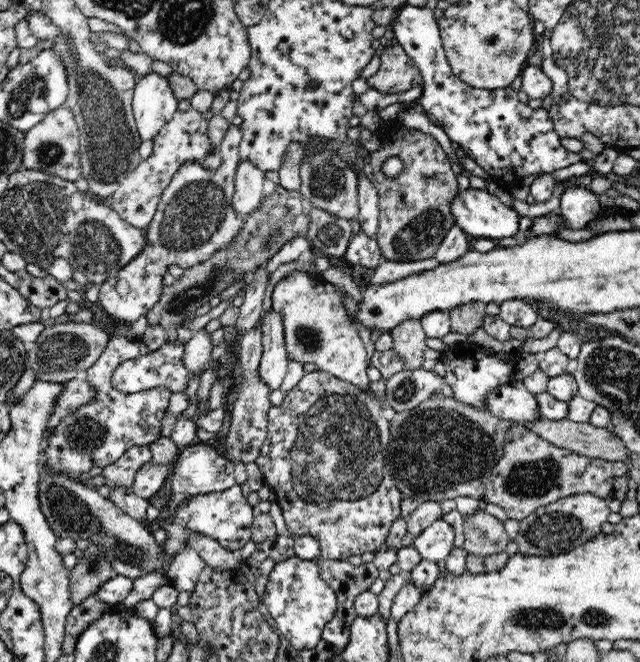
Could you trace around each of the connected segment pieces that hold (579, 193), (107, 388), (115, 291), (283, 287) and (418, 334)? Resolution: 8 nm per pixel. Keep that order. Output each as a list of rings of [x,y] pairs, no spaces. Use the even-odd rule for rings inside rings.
[[[574,185],[564,188],[558,203],[560,212],[567,226],[572,230],[580,230],[586,222],[602,210],[598,195],[588,186]]]
[[[111,337],[106,342],[104,352],[84,375],[88,383],[96,387],[98,396],[92,404],[82,406],[52,430],[52,438],[45,444],[42,453],[49,470],[80,475],[94,466],[102,468],[113,464],[132,446],[149,446],[161,438],[161,423],[166,417],[172,393],[158,388],[127,394],[115,391],[111,384],[113,372],[121,362],[138,358],[146,352],[149,350],[141,340],[128,341],[124,337]]]
[[[231,124],[216,150],[222,162],[215,170],[189,160],[177,168],[170,185],[160,196],[150,224],[144,228],[144,248],[136,254],[136,258],[132,258],[123,269],[100,286],[97,302],[103,317],[107,318],[106,323],[103,323],[105,328],[117,330],[120,324],[130,326],[140,316],[145,316],[160,298],[162,275],[166,274],[170,264],[187,269],[206,262],[213,254],[227,249],[239,236],[245,217],[235,216],[231,204],[236,168],[241,161],[241,138],[240,129]]]
[[[293,270],[274,285],[270,310],[280,314],[282,319],[282,337],[288,360],[300,362],[303,366],[314,364],[316,370],[326,371],[360,389],[369,388],[371,382],[366,374],[366,368],[369,366],[368,354],[344,307],[344,299],[347,297],[346,292],[337,291],[332,283],[324,283],[320,275]]]
[[[408,318],[389,330],[393,338],[393,348],[405,360],[405,368],[414,370],[422,366],[422,356],[427,334],[424,332],[420,319]]]

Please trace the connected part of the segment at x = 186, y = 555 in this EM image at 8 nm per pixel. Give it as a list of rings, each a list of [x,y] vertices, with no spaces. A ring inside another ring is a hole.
[[[191,546],[182,549],[165,567],[166,582],[178,592],[191,592],[199,579],[199,574],[205,567],[202,557]]]

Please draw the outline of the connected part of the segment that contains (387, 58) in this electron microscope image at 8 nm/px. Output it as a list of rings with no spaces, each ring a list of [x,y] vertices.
[[[389,44],[380,54],[380,58],[379,70],[367,78],[370,88],[393,94],[423,86],[424,79],[419,68],[400,45]]]

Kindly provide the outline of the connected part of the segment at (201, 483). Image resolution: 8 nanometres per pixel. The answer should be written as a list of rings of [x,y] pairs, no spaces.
[[[207,443],[182,447],[180,455],[173,464],[170,484],[174,496],[220,492],[220,490],[230,488],[236,482],[234,462],[230,461],[225,455],[218,454],[218,450]]]

